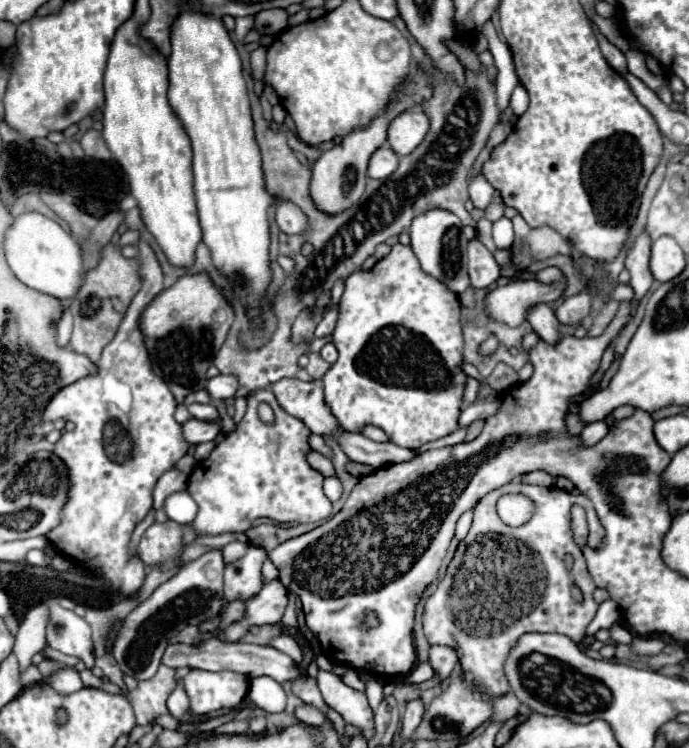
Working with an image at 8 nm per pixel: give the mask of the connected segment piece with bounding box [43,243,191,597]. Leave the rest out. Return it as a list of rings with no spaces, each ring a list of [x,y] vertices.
[[[147,243],[137,247],[143,287],[131,301],[115,339],[103,349],[97,373],[63,387],[43,415],[63,417],[75,425],[71,433],[61,435],[53,451],[69,469],[69,491],[61,523],[47,533],[47,539],[63,557],[81,561],[91,575],[123,597],[135,595],[145,581],[145,563],[129,551],[133,529],[153,507],[157,479],[191,447],[175,421],[177,401],[165,381],[153,373],[145,337],[137,325],[145,305],[165,289],[153,249]]]

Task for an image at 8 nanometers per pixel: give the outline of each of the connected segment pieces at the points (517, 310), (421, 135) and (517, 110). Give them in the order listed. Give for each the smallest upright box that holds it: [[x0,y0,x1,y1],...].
[[485,279,565,327],[387,109,429,155],[509,85,529,117]]

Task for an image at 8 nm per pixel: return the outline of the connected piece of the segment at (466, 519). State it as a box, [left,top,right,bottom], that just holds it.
[455,505,476,539]

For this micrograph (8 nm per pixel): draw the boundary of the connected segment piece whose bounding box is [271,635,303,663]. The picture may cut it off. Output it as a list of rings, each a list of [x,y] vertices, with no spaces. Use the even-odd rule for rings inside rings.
[[[281,635],[281,637],[277,637],[275,641],[271,641],[271,645],[275,645],[279,651],[287,653],[293,661],[301,663],[301,659],[303,659],[301,647],[299,647],[299,645],[297,645],[297,641],[295,641],[295,639],[291,639],[289,635]]]

